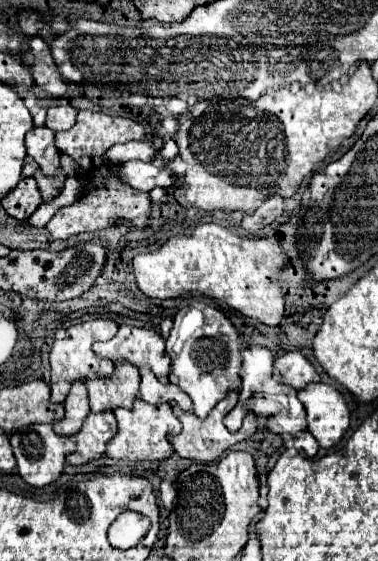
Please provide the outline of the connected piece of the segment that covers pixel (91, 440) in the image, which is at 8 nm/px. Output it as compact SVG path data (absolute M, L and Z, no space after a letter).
M91 413L85 419L83 429L75 435L77 439L77 451L67 457L67 463L71 465L85 465L93 459L99 459L105 455L107 441L115 437L117 433L117 421L113 413Z

